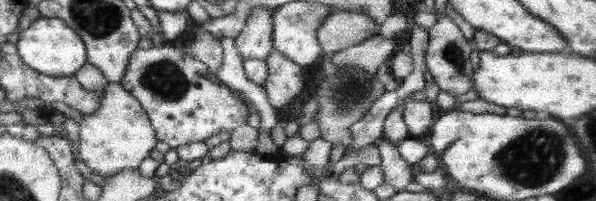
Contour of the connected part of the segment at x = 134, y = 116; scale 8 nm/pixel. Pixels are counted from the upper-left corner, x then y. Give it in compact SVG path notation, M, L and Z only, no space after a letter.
M108 83L101 94L100 108L92 114L82 114L82 122L78 123L81 159L102 177L114 176L124 168L137 170L159 141L154 127L138 100L120 83Z

